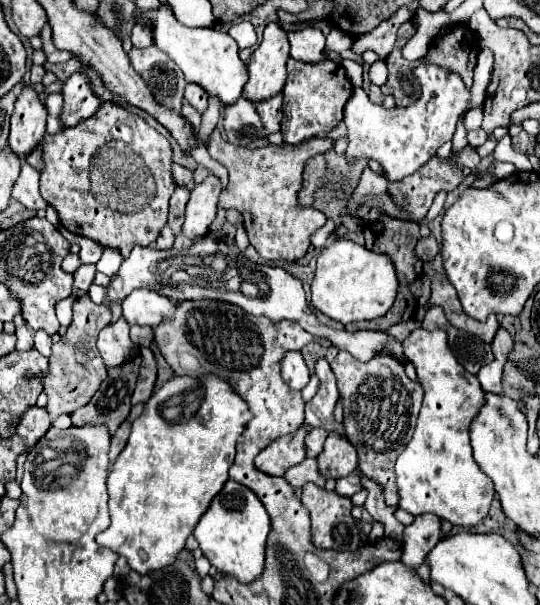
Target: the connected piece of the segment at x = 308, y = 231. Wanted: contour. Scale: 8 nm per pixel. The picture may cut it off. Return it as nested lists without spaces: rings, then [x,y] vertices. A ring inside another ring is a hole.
[[[218,129],[212,133],[208,153],[230,173],[228,189],[220,195],[218,205],[242,213],[250,245],[260,253],[262,259],[298,261],[306,255],[310,235],[326,223],[324,213],[306,209],[298,203],[298,191],[302,187],[302,167],[306,159],[316,153],[324,153],[332,145],[334,141],[330,139],[312,137],[298,145],[268,145],[262,149],[246,149],[222,139]]]

